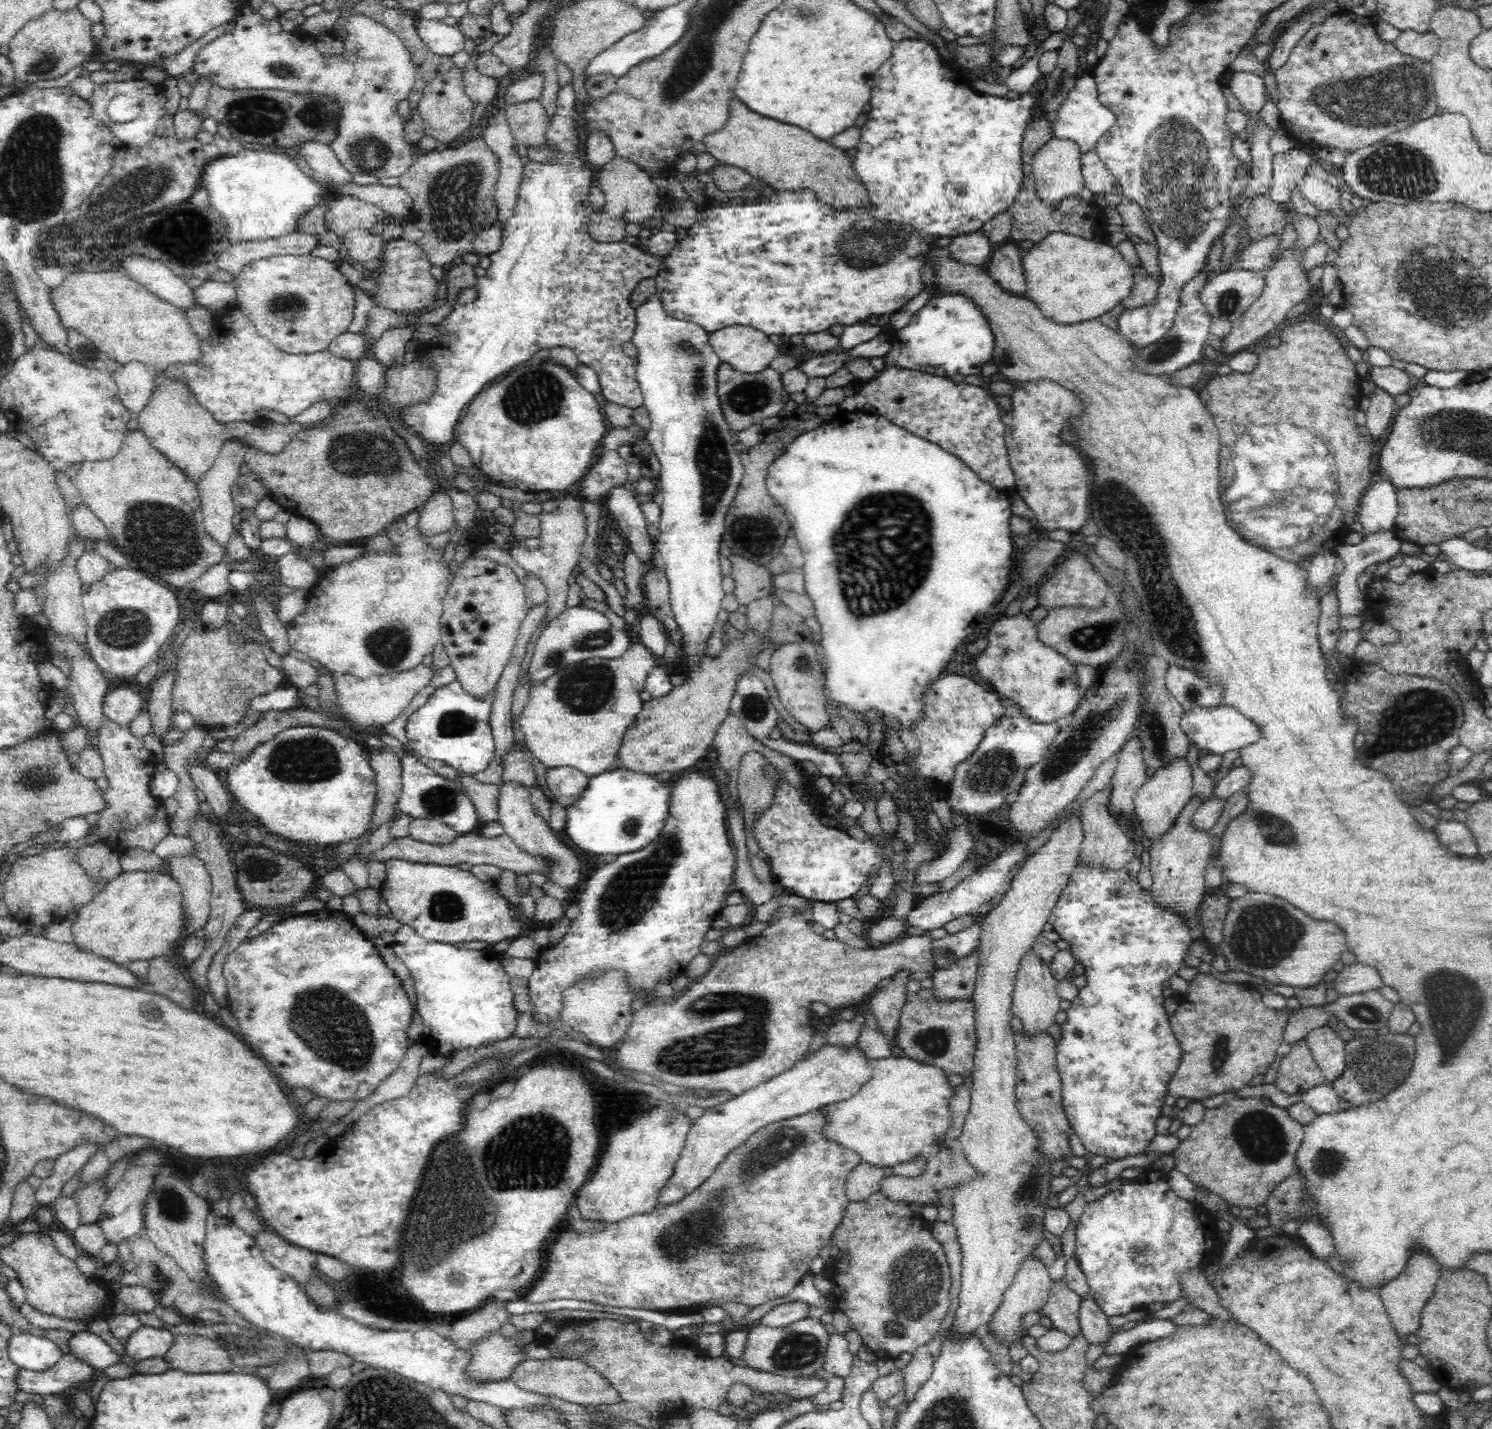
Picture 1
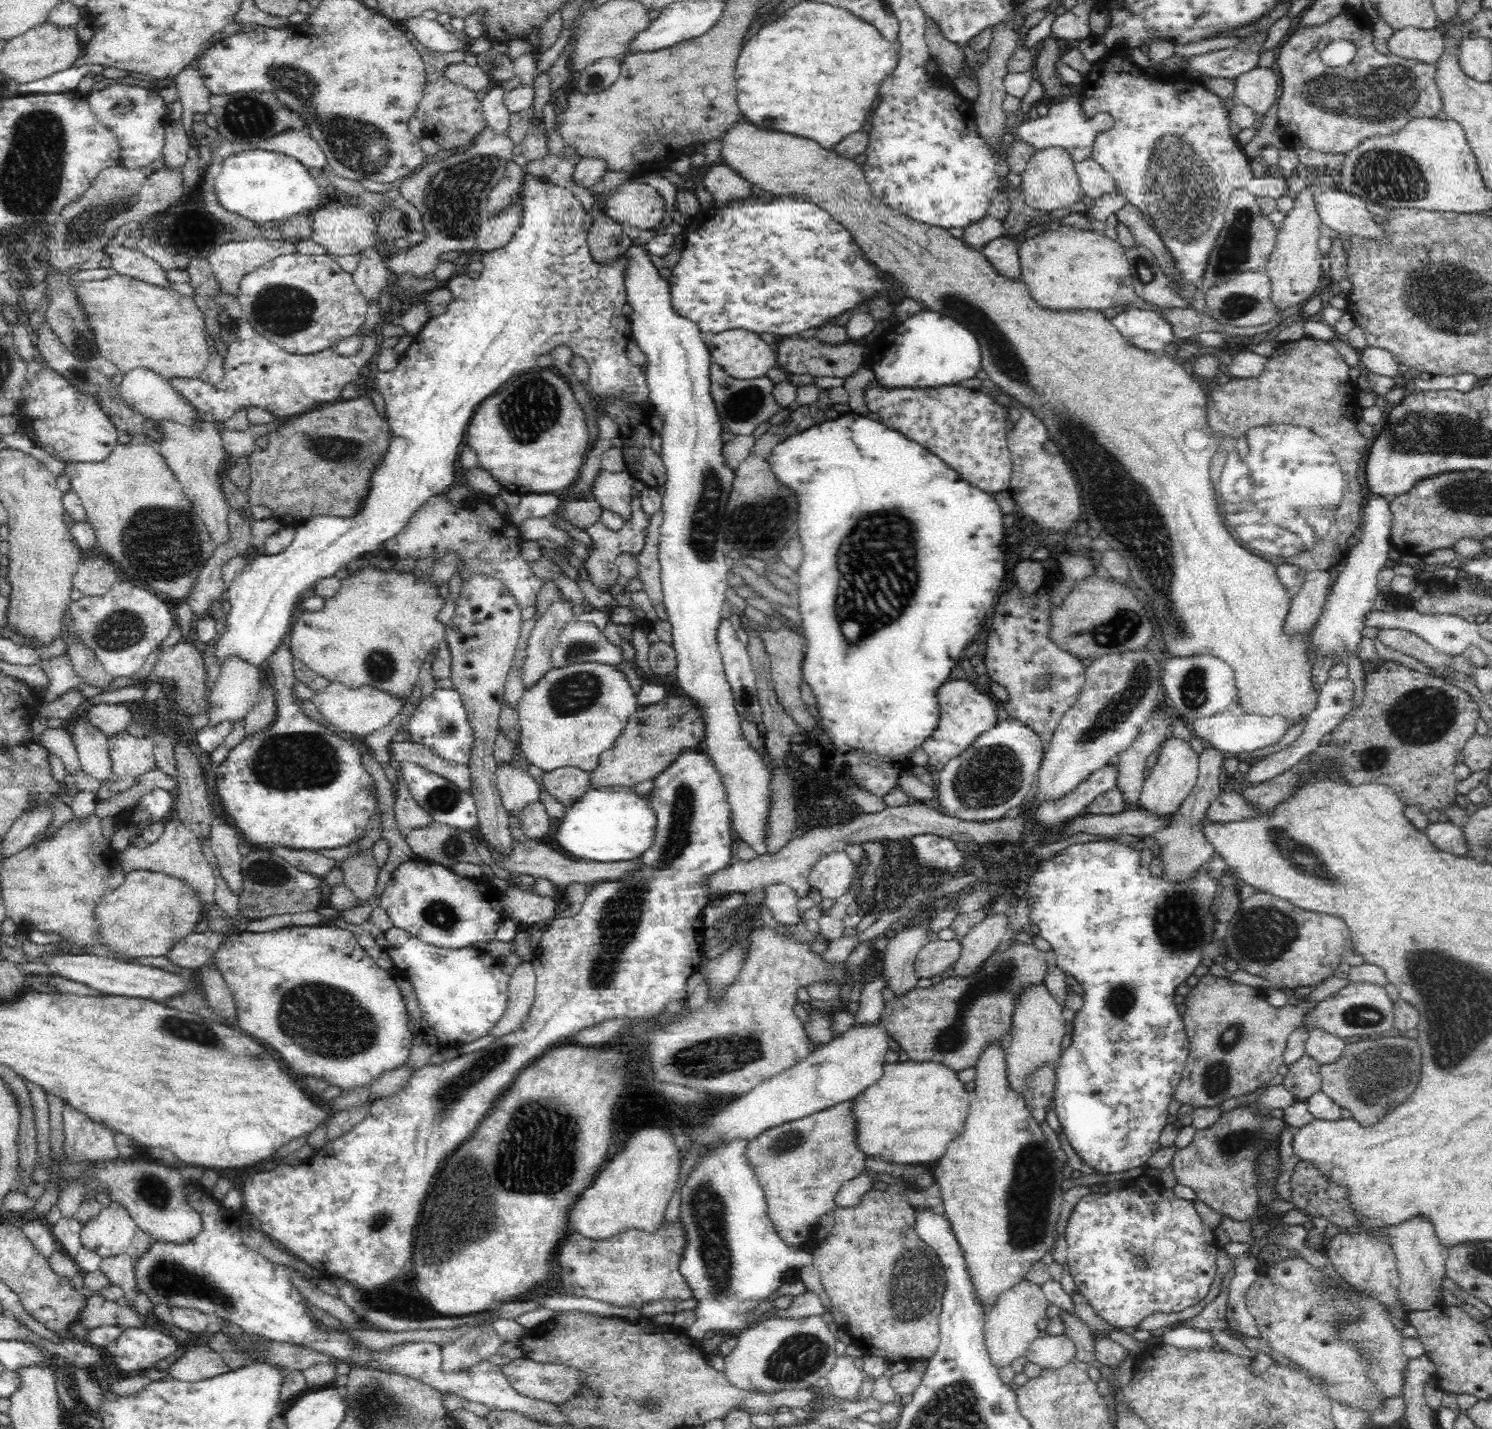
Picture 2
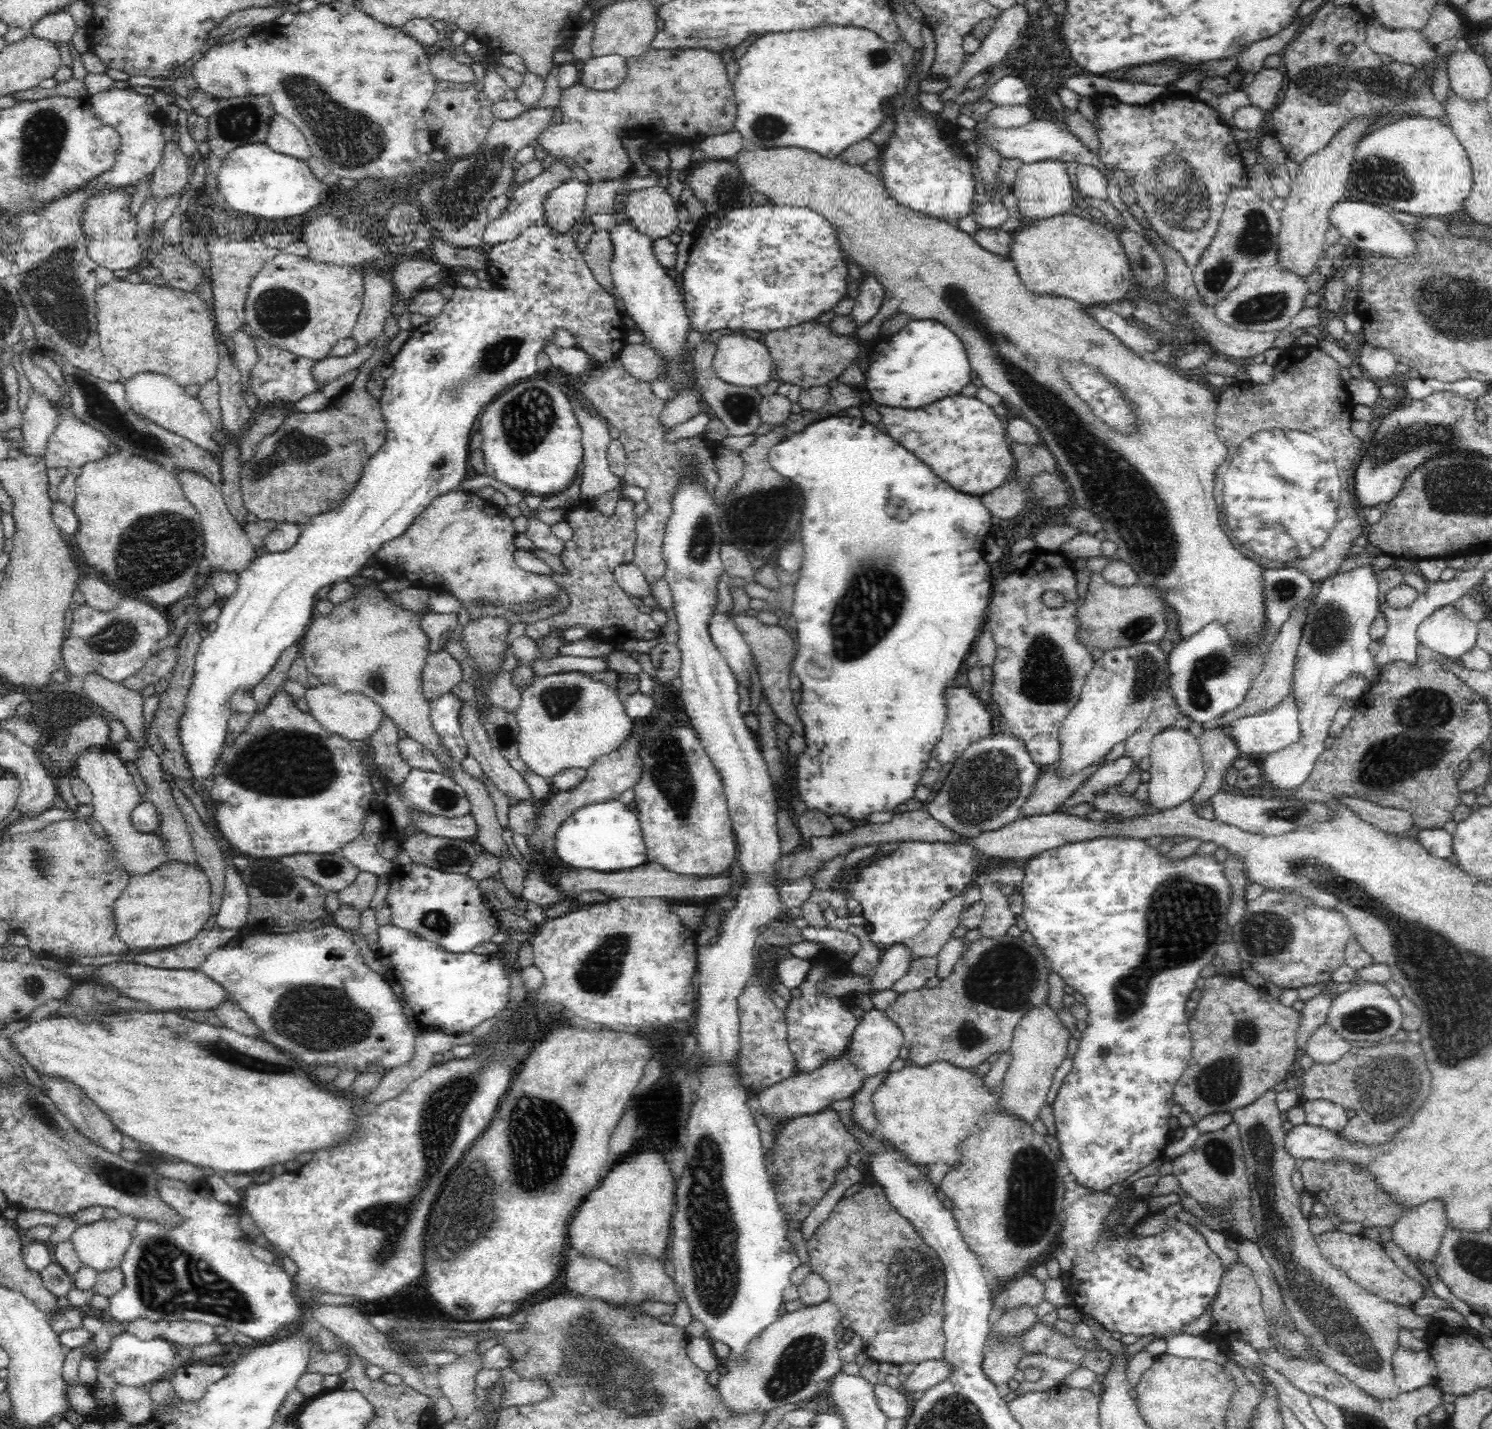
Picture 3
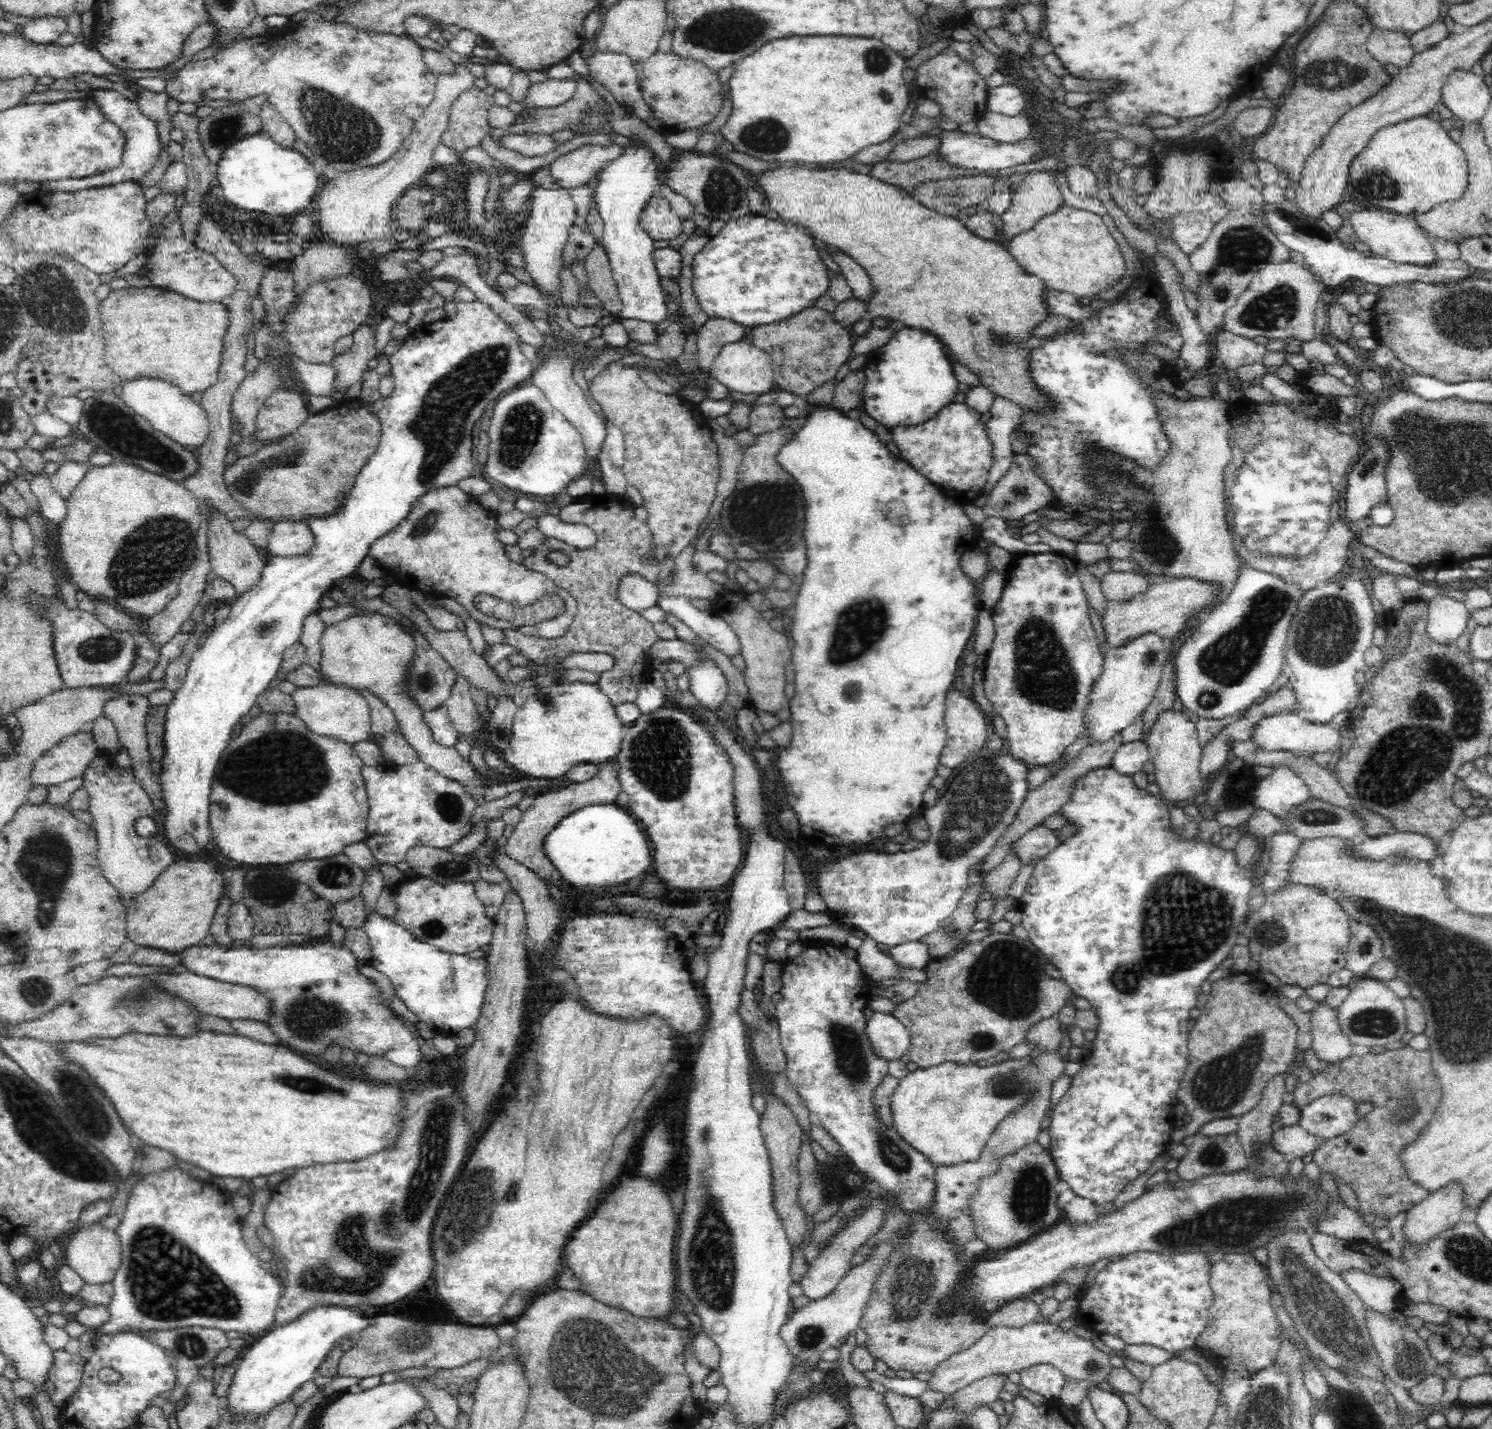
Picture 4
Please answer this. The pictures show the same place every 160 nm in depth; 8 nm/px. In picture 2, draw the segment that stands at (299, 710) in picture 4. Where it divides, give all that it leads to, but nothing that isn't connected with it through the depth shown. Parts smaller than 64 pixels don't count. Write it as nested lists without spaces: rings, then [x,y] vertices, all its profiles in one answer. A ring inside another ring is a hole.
[[[331,682],[322,692],[315,693],[312,703],[316,705],[325,721],[339,728],[343,734],[346,733],[346,737],[356,735],[365,738],[376,730],[389,726],[392,718],[398,715],[403,707],[400,699],[392,697],[390,693],[384,693],[384,690],[370,685],[352,690],[340,682]]]

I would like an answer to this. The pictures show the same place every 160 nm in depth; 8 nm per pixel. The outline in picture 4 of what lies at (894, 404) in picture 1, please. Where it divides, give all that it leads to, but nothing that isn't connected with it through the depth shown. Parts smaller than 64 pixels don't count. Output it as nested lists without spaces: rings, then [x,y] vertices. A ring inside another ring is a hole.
[[[950,403],[928,422],[893,428],[892,442],[901,457],[922,477],[934,483],[955,503],[968,504],[968,500],[974,501],[981,495],[988,470],[992,466],[992,443],[978,418],[980,413],[976,413],[972,407],[964,403]]]

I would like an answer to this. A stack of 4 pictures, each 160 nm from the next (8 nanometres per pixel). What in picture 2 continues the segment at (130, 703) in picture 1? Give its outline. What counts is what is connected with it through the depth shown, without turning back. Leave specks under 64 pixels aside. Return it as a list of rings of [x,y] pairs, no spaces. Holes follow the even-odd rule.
[[[100,704],[100,706],[88,708],[86,712],[91,726],[95,726],[107,738],[125,732],[128,722],[133,720],[130,708],[124,704],[114,704],[114,706]]]

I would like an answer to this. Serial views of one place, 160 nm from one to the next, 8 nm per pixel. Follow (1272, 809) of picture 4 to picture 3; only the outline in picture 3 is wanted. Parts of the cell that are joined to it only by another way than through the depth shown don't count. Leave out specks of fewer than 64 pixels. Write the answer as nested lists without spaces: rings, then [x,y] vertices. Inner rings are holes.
[[[1372,566],[1338,572],[1317,584],[1312,602],[1306,608],[1292,676],[1291,694],[1302,734],[1296,744],[1269,754],[1264,760],[1263,779],[1271,786],[1272,792],[1284,797],[1286,792],[1304,786],[1310,778],[1315,760],[1325,750],[1324,742],[1329,738],[1335,715],[1348,700],[1336,696],[1331,690],[1350,676],[1365,676],[1372,682],[1376,680],[1379,672],[1368,648],[1373,641],[1370,627],[1379,612],[1378,581]]]

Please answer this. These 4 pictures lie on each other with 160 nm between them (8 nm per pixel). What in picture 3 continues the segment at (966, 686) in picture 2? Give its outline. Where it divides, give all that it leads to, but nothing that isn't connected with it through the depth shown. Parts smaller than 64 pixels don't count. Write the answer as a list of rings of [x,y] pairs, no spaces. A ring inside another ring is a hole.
[[[950,688],[946,692],[947,720],[940,742],[931,752],[931,758],[943,765],[952,763],[956,758],[960,758],[960,755],[973,743],[980,742],[981,739],[991,735],[992,720],[990,720],[988,710],[984,708],[985,705],[978,698],[974,698],[968,688]]]

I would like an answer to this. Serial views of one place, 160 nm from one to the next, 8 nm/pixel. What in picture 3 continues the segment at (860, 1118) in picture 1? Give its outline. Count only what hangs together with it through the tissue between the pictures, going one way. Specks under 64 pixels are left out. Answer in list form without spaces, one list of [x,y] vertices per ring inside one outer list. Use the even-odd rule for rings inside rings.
[[[946,1061],[933,1062],[928,1066],[905,1066],[899,1071],[892,1071],[884,1079],[884,1082],[872,1095],[873,1106],[878,1126],[874,1129],[874,1135],[883,1138],[887,1144],[895,1146],[914,1164],[929,1165],[942,1161],[949,1166],[960,1162],[963,1152],[959,1148],[960,1142],[967,1137],[967,1130],[981,1119],[981,1116],[989,1111],[989,1108],[997,1105],[1001,1098],[1001,1082],[990,1087],[984,1082],[984,1076],[978,1077],[972,1069],[962,1069]]]

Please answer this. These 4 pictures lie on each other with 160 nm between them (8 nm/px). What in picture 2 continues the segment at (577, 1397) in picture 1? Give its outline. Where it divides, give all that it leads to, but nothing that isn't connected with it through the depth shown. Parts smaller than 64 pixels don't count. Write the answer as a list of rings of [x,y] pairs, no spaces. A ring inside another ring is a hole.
[[[520,1357],[500,1367],[514,1391],[544,1402],[562,1402],[578,1392],[578,1369],[559,1364],[536,1363]]]

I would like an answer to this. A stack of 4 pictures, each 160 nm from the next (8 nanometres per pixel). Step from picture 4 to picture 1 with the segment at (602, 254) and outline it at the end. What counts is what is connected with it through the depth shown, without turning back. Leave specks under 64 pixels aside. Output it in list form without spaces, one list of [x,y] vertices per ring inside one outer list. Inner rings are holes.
[[[604,210],[599,213],[591,213],[587,232],[592,239],[599,243],[612,244],[624,242],[627,223]]]

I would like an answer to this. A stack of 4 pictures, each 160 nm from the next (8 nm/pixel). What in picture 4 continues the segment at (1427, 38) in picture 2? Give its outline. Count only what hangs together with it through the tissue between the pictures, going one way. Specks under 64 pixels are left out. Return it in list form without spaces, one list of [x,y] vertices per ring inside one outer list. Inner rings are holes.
[[[1374,29],[1367,40],[1368,52],[1382,66],[1393,64],[1399,69],[1410,66],[1414,51],[1404,33]]]

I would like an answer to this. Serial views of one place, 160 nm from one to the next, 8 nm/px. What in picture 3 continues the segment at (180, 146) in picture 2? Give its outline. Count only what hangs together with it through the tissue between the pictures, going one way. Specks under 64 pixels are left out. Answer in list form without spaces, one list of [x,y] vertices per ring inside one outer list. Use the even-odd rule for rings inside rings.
[[[172,141],[165,144],[162,162],[154,169],[150,192],[154,199],[163,201],[180,193],[188,182],[188,165],[180,147]]]

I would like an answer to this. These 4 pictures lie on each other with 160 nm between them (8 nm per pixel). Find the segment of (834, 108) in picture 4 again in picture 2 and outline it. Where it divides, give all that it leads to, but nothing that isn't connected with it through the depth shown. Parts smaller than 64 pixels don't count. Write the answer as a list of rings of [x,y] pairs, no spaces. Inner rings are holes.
[[[800,1],[796,6],[787,10],[786,14],[776,22],[772,22],[764,28],[761,27],[758,33],[743,46],[739,56],[735,66],[735,79],[738,94],[737,105],[743,120],[752,122],[752,125],[756,125],[760,129],[788,130],[788,134],[804,134],[804,138],[812,138],[813,141],[829,151],[834,150],[836,144],[844,140],[848,134],[862,130],[862,126],[866,124],[866,118],[872,112],[872,106],[876,102],[876,86],[880,86],[880,78],[884,80],[891,75],[898,60],[894,42],[887,41],[872,24],[863,22],[862,19],[851,15],[844,9],[810,1]]]

